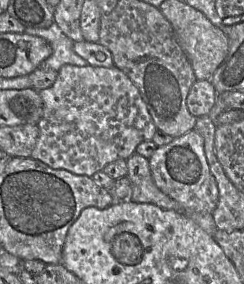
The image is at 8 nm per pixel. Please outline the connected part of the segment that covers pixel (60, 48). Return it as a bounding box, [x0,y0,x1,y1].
[25,22,89,71]

